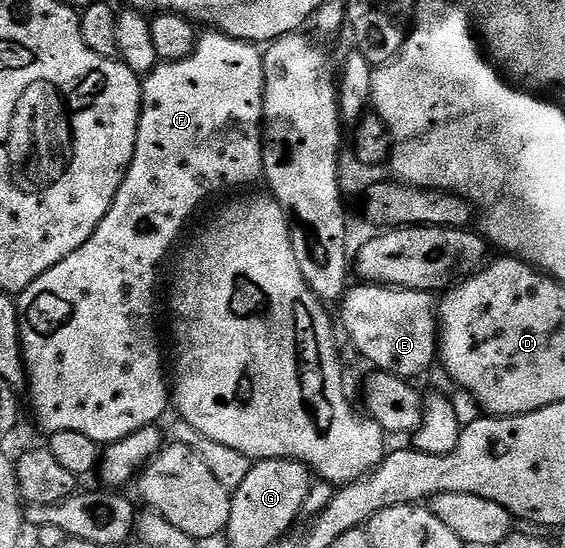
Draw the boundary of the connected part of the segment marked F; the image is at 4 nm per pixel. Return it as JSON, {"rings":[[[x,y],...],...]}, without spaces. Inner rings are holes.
{"rings":[[[207,30],[198,37],[190,56],[180,60],[169,60],[156,64],[152,72],[142,77],[143,111],[139,113],[137,138],[131,165],[123,176],[121,186],[111,203],[111,209],[97,226],[97,230],[73,254],[69,254],[57,266],[45,270],[23,292],[18,293],[19,338],[23,347],[23,361],[27,364],[27,383],[31,392],[31,408],[35,411],[35,420],[47,434],[61,430],[73,430],[93,438],[100,446],[108,446],[143,427],[158,425],[159,419],[169,412],[169,380],[163,377],[163,356],[159,353],[159,340],[155,337],[155,275],[159,272],[159,263],[167,251],[175,244],[175,239],[183,232],[183,227],[191,220],[191,215],[202,206],[203,200],[210,198],[222,188],[243,188],[257,181],[263,175],[263,151],[261,135],[263,125],[263,52],[250,40],[238,40],[224,32]]]}

